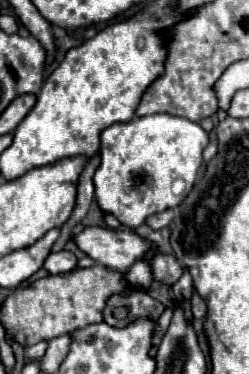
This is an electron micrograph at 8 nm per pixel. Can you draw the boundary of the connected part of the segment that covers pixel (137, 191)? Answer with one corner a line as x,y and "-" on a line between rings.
151,114
109,126
101,134
101,164
93,176
99,208
129,228
141,226
151,214
175,208
181,200
173,196
171,184
183,178
185,192
193,188
207,144
209,134
197,122
169,114

